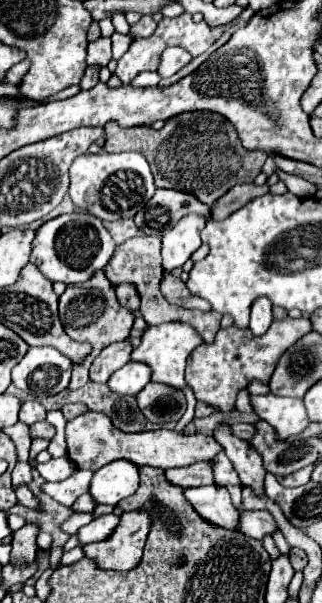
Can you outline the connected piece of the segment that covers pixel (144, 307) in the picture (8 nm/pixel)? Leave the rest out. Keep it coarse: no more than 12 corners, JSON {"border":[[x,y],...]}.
{"border":[[160,237],[118,245],[108,281],[134,283],[148,325],[182,321],[206,343],[220,313],[170,305],[160,293]]}

